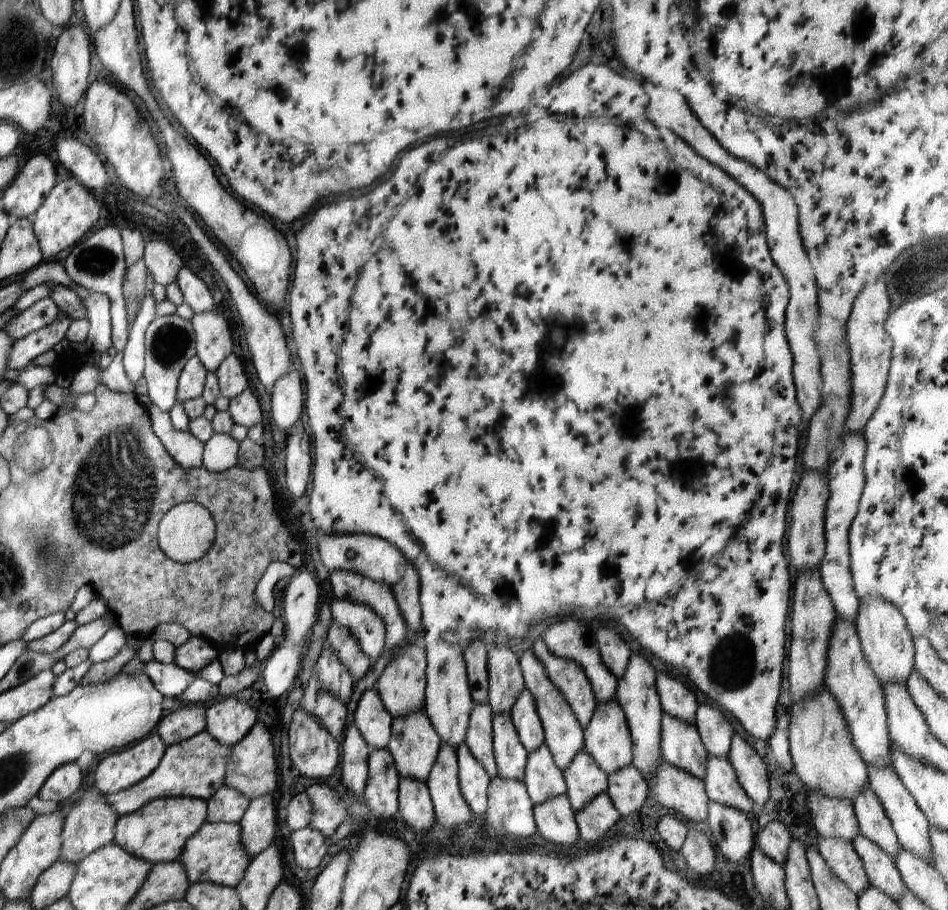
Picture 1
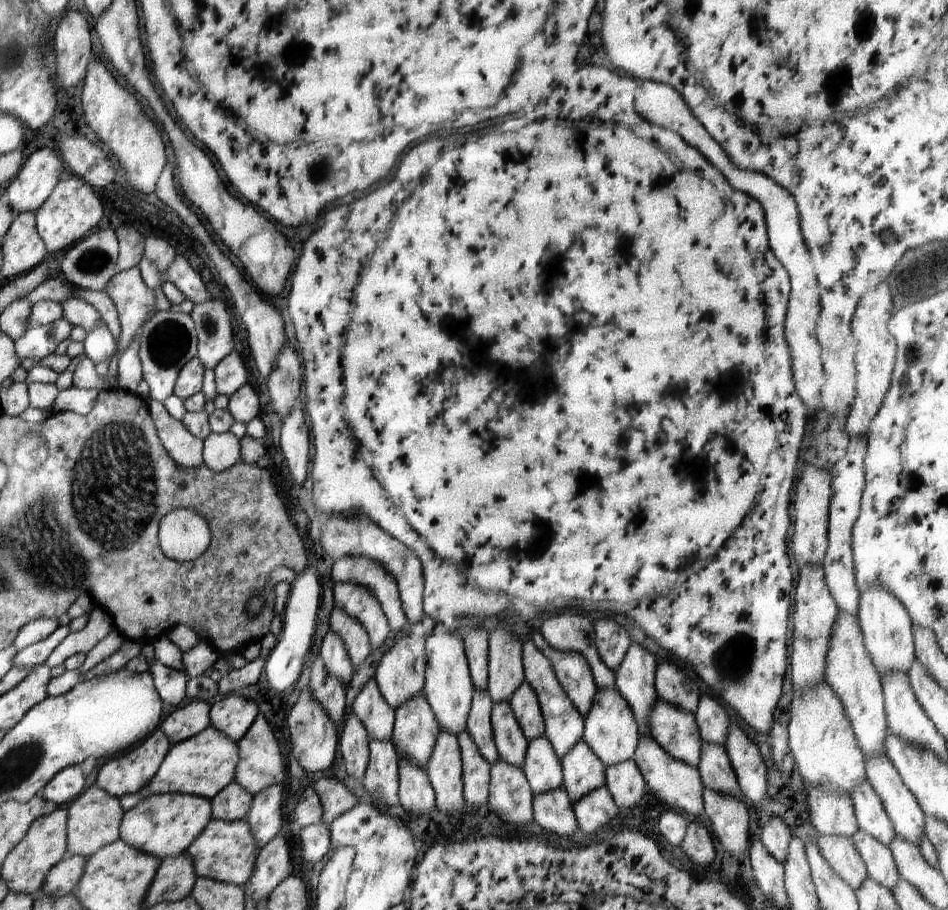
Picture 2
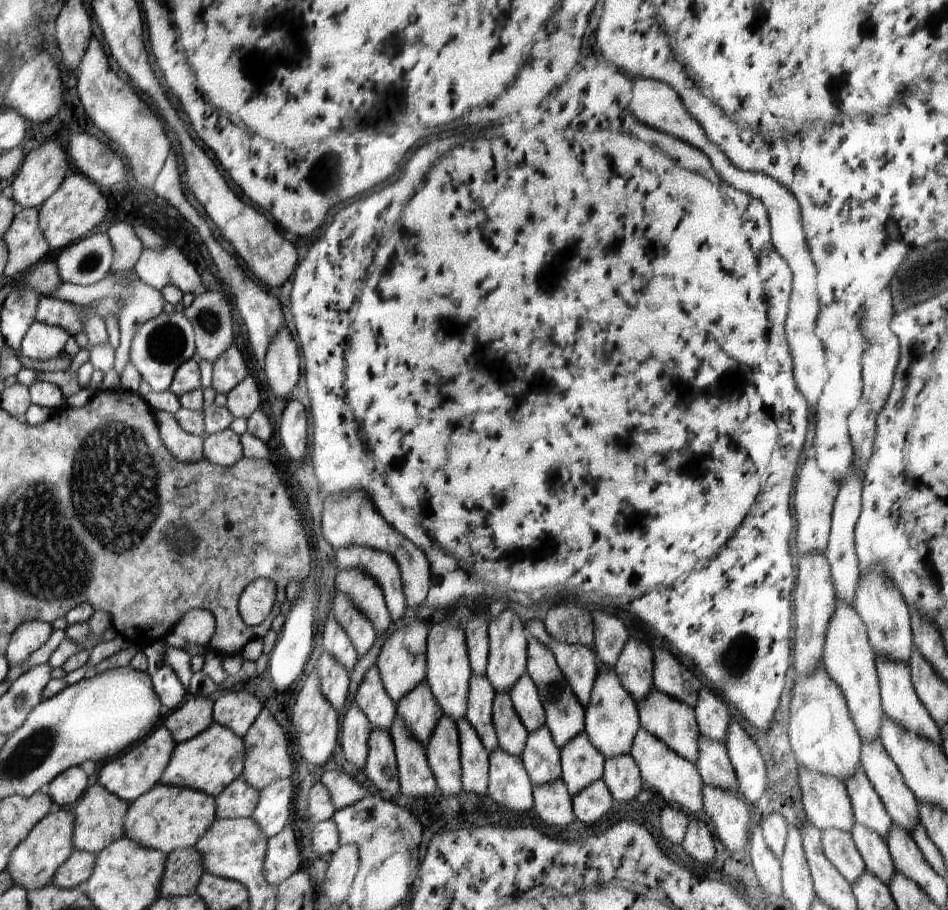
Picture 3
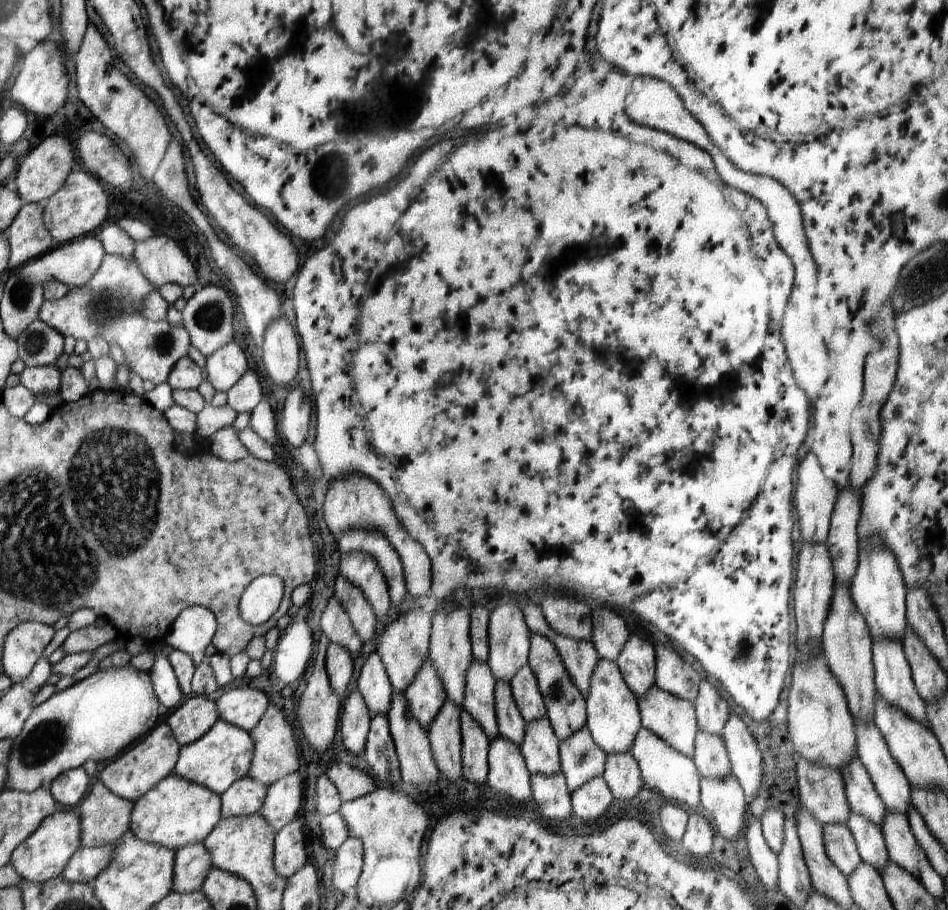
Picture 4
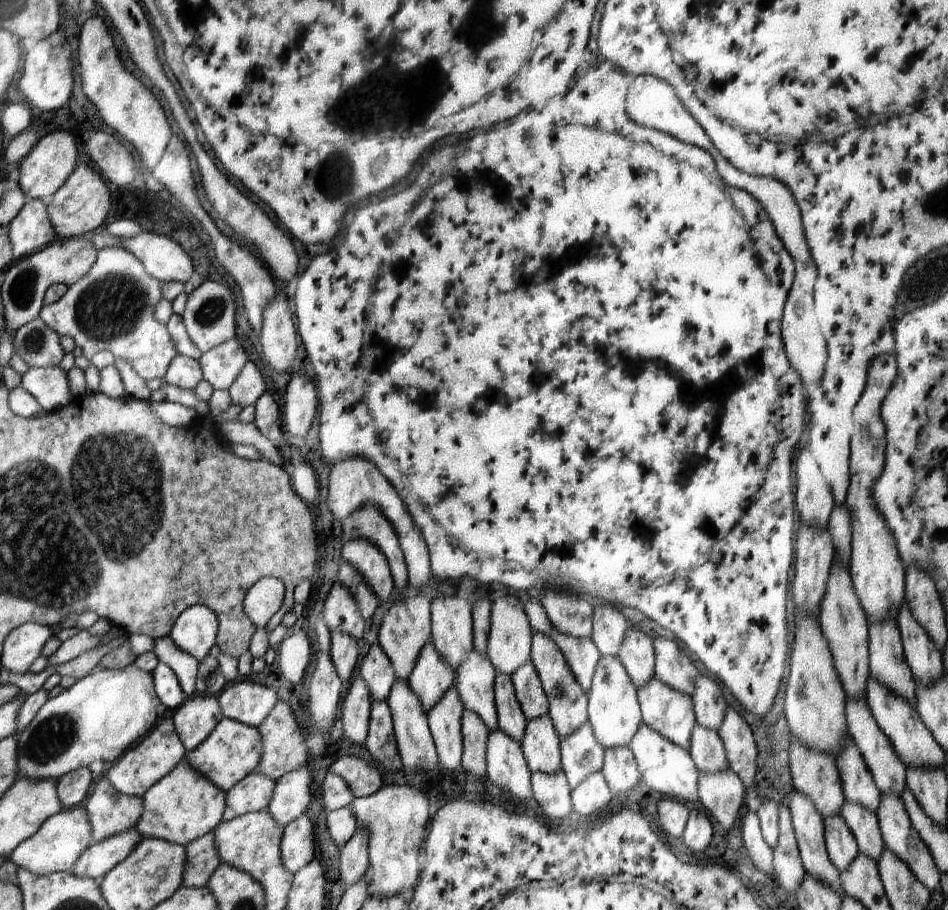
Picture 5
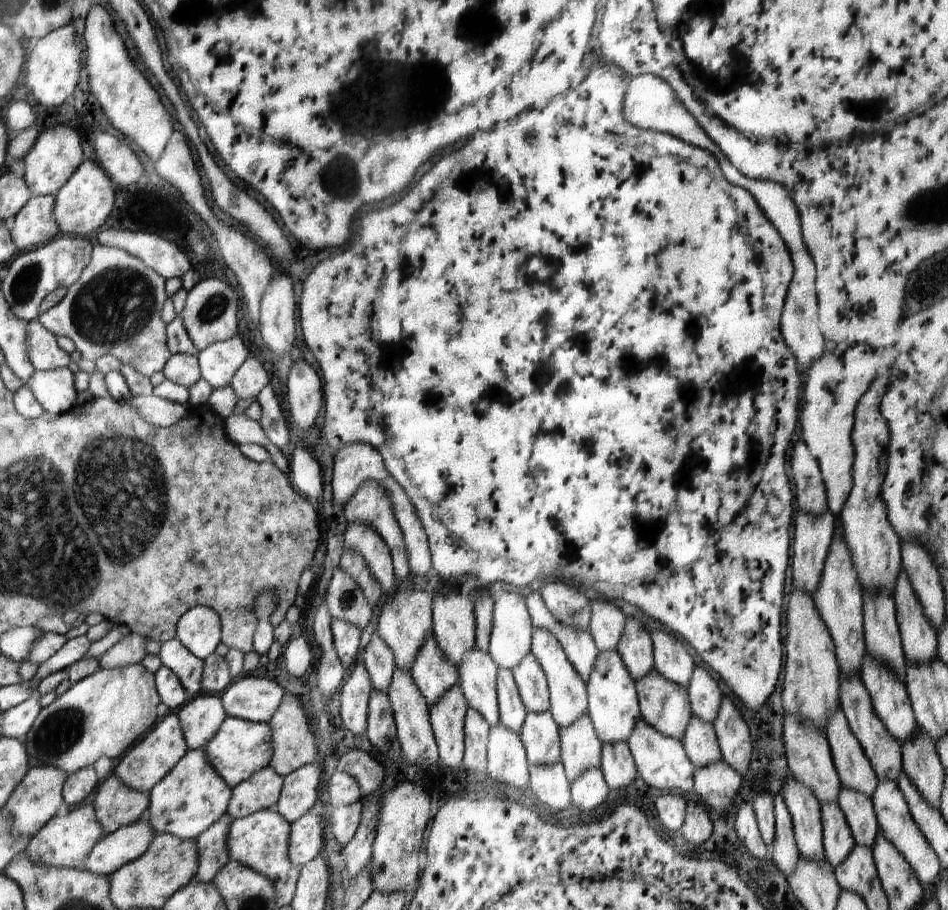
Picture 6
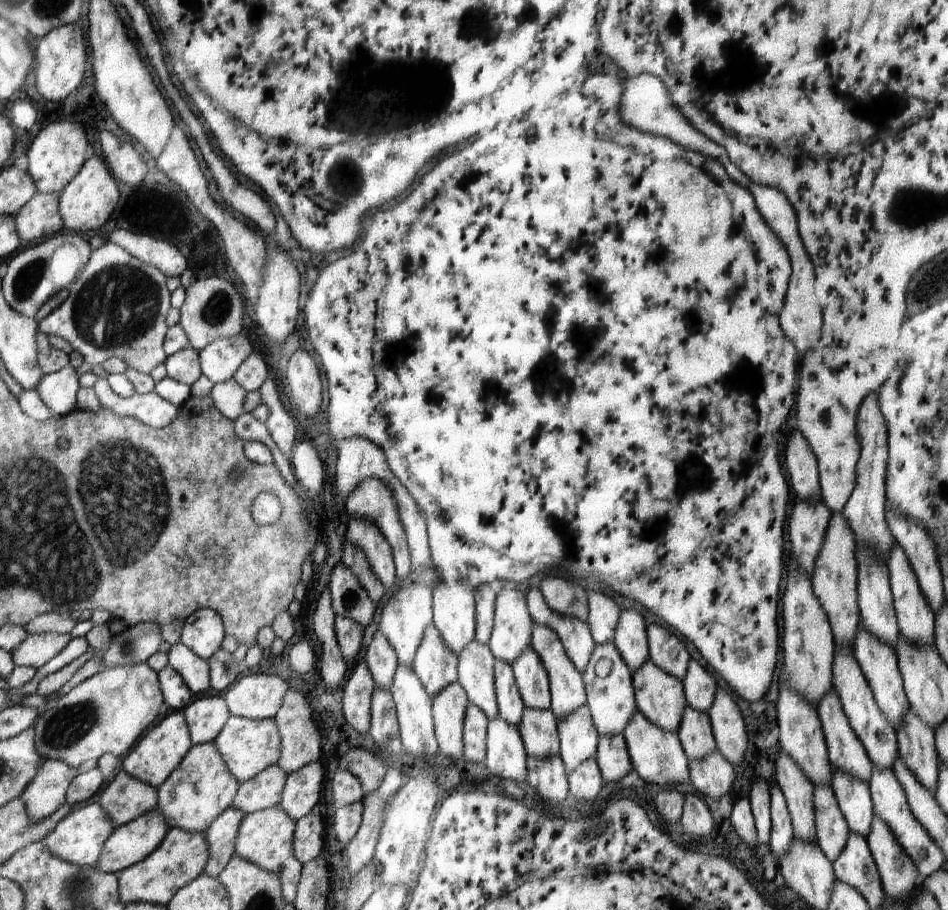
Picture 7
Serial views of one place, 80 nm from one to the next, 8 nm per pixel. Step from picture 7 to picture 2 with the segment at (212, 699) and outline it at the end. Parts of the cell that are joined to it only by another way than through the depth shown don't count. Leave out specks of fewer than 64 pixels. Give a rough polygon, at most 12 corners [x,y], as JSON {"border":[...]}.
{"border":[[185,701],[166,717],[172,745],[210,726],[204,701]]}

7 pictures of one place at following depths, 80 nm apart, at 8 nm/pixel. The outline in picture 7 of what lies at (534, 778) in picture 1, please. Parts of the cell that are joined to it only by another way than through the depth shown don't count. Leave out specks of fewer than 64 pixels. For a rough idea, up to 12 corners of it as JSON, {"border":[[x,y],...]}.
{"border":[[525,708],[517,729],[528,757],[559,752],[551,709]]}

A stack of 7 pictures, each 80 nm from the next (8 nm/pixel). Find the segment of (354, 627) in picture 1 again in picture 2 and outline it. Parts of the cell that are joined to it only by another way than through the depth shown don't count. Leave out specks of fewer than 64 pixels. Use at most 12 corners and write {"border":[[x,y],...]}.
{"border":[[335,582],[334,606],[366,628],[370,648],[391,634],[368,588]]}

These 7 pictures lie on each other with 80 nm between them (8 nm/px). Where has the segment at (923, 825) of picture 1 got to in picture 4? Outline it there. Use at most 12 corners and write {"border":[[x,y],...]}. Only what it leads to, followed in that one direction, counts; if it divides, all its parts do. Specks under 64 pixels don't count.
{"border":[[854,717],[856,754],[888,811],[907,814],[912,786],[873,720]]}

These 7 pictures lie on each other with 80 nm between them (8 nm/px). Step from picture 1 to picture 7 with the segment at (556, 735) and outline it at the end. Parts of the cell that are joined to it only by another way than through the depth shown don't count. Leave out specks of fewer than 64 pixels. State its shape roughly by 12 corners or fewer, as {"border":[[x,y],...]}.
{"border":[[546,625],[531,647],[549,678],[551,711],[568,718],[587,701],[581,672]]}

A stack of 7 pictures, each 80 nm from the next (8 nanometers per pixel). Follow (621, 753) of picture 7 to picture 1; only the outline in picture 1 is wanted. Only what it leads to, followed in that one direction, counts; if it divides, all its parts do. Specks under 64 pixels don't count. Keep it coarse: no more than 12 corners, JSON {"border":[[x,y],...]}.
{"border":[[632,764],[607,776],[620,815],[640,811],[648,782]]}

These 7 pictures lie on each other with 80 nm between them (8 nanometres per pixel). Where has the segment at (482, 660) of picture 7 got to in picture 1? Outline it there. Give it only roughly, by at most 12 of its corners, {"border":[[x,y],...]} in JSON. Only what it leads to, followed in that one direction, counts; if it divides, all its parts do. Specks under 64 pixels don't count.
{"border":[[476,703],[467,724],[465,744],[497,776],[493,754],[493,710]]}

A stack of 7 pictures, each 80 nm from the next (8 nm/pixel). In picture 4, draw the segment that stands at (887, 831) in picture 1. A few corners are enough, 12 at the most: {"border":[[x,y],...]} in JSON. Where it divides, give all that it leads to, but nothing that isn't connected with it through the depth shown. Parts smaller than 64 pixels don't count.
{"border":[[859,756],[840,771],[850,810],[881,828],[887,808]]}

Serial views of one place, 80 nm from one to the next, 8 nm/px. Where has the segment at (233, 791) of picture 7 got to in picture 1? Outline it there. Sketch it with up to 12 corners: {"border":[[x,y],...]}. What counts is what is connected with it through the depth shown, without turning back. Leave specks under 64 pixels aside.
{"border":[[162,798],[120,816],[113,843],[153,866],[179,861],[208,803]]}

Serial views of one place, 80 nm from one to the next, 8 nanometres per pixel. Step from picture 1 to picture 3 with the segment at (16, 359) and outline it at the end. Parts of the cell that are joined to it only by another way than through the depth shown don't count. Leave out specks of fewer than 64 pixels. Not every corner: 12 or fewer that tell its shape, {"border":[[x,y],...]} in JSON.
{"border":[[34,321],[19,354],[30,360],[60,356],[67,330]]}

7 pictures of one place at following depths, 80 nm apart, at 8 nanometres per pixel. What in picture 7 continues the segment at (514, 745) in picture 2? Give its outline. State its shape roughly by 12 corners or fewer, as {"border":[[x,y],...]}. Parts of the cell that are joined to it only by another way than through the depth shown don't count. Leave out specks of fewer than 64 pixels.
{"border":[[495,661],[499,715],[517,728],[525,706],[513,668]]}

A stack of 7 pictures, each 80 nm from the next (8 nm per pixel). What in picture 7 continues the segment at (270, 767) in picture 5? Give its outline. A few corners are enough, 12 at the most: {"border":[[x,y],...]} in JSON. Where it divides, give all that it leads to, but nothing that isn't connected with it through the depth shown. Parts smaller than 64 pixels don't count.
{"border":[[290,689],[274,718],[287,775],[316,760],[312,710]]}

